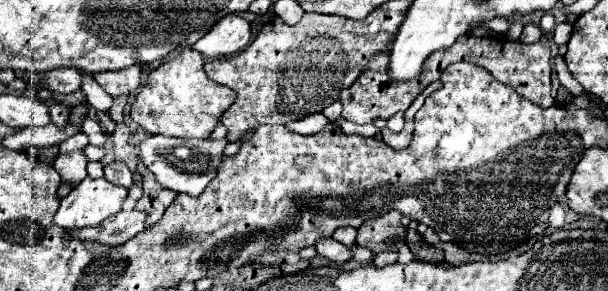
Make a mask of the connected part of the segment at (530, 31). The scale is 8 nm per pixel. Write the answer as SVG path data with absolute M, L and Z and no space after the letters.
M526 24L524 30L522 30L522 36L520 36L520 42L524 44L532 44L532 42L538 42L542 36L542 30L536 26L536 24Z

